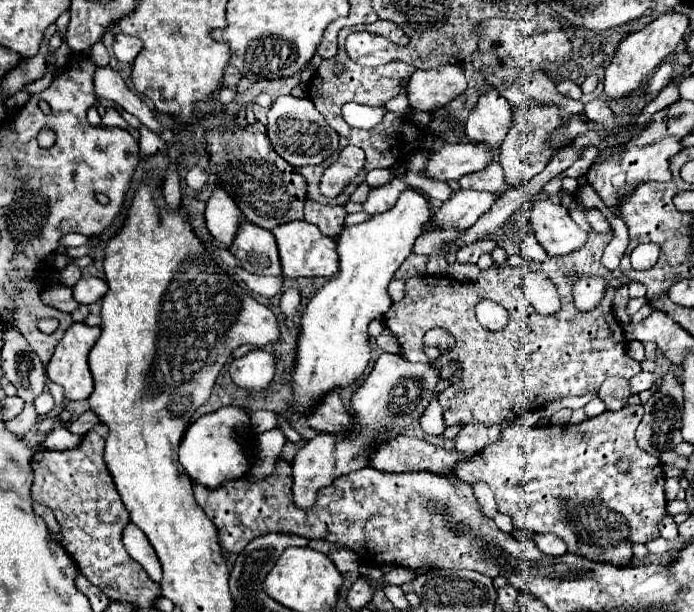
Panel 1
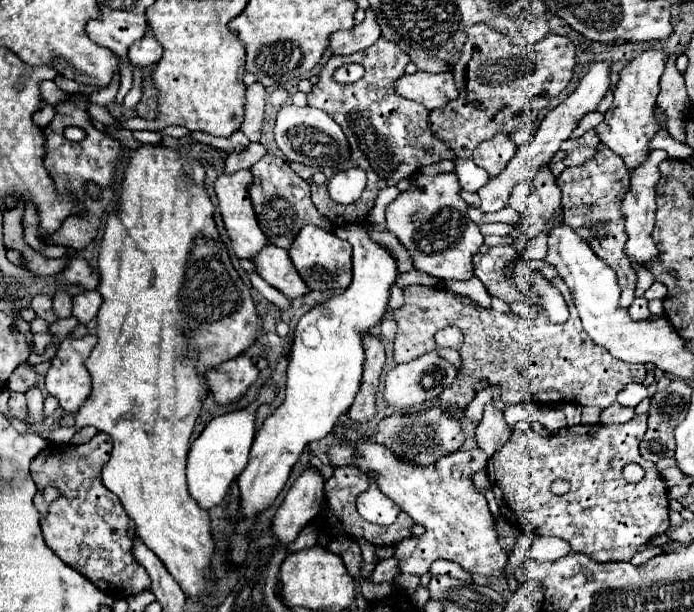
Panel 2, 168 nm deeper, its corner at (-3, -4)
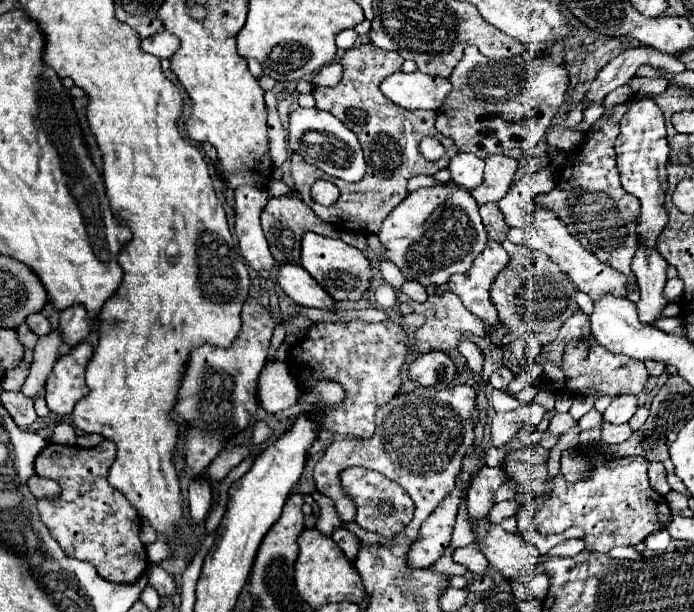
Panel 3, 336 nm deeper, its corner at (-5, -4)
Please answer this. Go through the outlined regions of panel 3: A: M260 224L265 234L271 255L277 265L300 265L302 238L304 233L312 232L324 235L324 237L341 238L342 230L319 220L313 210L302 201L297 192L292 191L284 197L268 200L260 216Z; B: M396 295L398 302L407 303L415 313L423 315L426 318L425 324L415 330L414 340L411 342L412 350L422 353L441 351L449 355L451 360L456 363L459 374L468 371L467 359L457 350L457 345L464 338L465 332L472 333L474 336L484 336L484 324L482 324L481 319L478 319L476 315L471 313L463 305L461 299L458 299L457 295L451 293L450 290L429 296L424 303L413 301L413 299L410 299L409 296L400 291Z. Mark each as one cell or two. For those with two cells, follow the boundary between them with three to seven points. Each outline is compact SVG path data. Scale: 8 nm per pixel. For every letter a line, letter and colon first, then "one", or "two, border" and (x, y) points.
A: one
B: one

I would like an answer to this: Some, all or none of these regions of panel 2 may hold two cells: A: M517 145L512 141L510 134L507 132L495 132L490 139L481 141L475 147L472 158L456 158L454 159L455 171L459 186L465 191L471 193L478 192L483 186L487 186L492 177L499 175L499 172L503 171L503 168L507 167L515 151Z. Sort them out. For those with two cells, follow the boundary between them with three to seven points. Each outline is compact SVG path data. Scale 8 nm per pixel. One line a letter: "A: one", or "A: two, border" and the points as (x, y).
A: two, border (472, 158), (482, 167), (491, 178)

